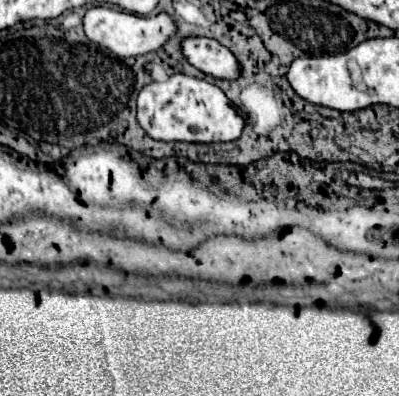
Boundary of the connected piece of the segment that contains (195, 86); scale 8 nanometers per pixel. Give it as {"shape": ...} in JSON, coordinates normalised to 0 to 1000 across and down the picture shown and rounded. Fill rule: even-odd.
{"shape":[[[439,184],[414,205],[383,205],[353,225],[343,245],[343,306],[383,351],[496,364],[589,356],[614,321],[614,301],[544,215],[454,184]]]}

